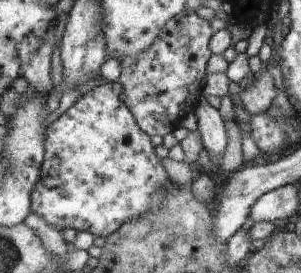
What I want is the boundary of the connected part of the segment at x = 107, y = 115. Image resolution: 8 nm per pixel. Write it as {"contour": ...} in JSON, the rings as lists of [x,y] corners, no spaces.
{"contour":[[[119,79],[113,82],[105,80],[101,85],[88,88],[47,128],[46,158],[41,179],[32,194],[32,212],[59,232],[76,229],[106,239],[125,223],[141,219],[151,212],[161,212],[169,206],[173,182],[161,165],[161,159],[155,155],[151,136],[143,131],[126,102],[121,101],[124,89]]]}

